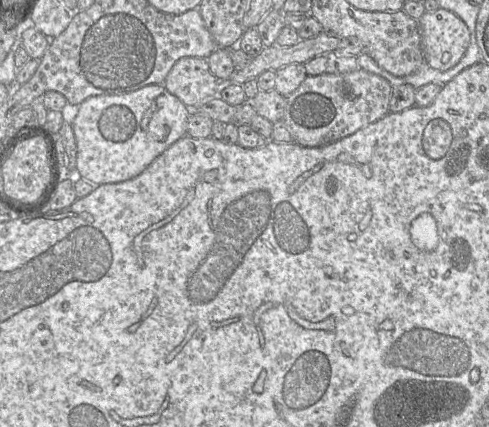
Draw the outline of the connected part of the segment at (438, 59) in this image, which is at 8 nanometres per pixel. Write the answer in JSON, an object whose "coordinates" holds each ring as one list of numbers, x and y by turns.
{"coordinates":[[439,8,426,12,418,20,423,55,428,65,447,71,465,55,470,43,470,31,455,13]]}

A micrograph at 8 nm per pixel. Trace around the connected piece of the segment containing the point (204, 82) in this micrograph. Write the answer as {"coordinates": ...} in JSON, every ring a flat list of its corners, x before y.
{"coordinates":[[182,57,172,67,165,88,190,109,196,109,218,96,222,83,211,72,208,60]]}

